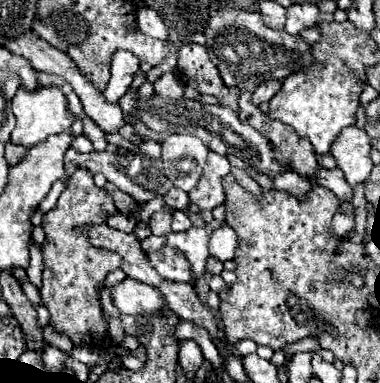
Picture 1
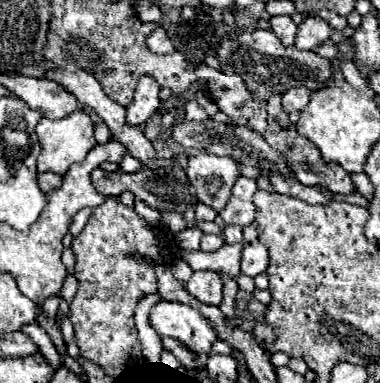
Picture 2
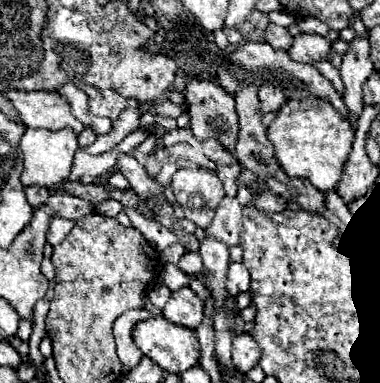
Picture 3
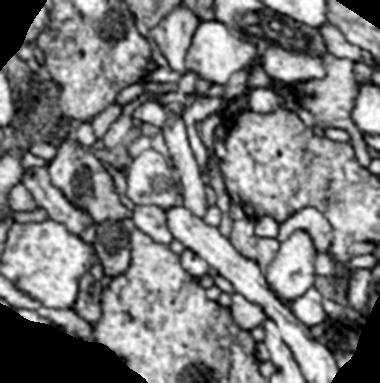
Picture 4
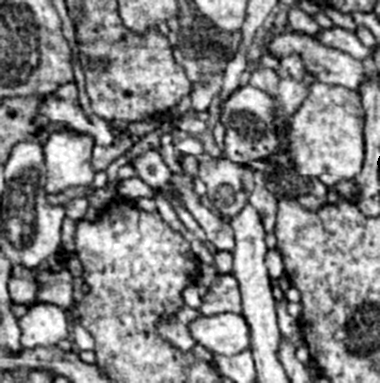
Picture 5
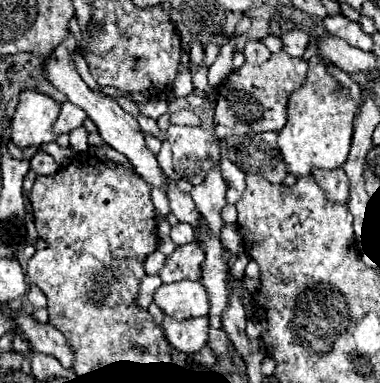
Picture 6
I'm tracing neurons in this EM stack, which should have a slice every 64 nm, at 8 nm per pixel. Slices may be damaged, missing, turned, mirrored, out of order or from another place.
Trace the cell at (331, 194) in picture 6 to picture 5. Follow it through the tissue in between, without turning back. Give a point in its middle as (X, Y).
(367, 198)

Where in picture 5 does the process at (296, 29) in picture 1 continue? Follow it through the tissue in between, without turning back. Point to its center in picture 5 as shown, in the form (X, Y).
(340, 39)

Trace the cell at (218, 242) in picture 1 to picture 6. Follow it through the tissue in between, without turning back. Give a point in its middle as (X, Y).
(232, 237)

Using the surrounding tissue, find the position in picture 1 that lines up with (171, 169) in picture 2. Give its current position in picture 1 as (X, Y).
(145, 149)

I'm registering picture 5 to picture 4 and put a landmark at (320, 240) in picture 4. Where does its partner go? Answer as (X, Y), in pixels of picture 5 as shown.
(176, 345)

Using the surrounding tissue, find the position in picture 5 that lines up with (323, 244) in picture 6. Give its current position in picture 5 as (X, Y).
(365, 263)

